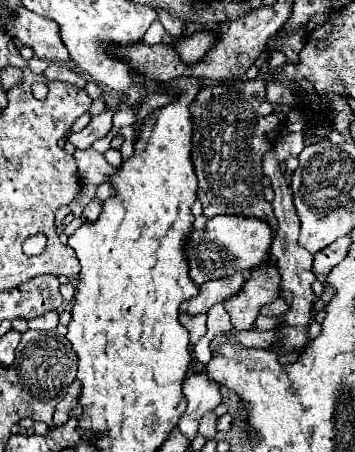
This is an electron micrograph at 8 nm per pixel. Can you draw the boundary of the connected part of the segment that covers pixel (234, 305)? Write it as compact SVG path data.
M276 265L256 267L248 273L242 291L228 297L224 307L232 319L236 331L248 331L258 317L258 309L264 303L276 299L276 287L280 285L280 271Z

